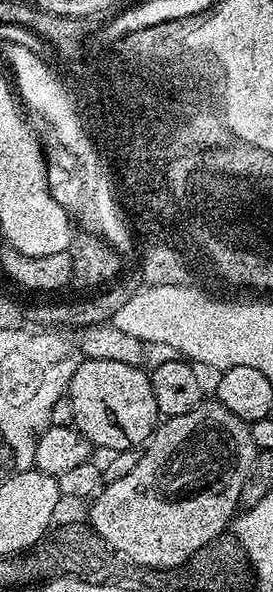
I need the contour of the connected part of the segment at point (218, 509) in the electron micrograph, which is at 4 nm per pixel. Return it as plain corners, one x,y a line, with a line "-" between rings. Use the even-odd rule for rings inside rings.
218,401
198,403
196,407
189,409
189,413
164,418
156,426
155,432
142,448
137,465
121,480
106,484
103,490
94,499
90,500
91,519
89,518
89,525
106,541
112,552
120,551
125,558
132,559
137,566
143,567
142,569
166,569
181,565
185,561
189,561
189,557
193,557
193,553
197,553
197,549
209,545
209,541
213,541
219,535
224,534
232,526
233,520
241,507
239,502
241,489
249,477
251,466
255,463
256,454
257,449
253,445
251,428
243,422
241,417
229,413
229,409
225,409
225,405
221,405

